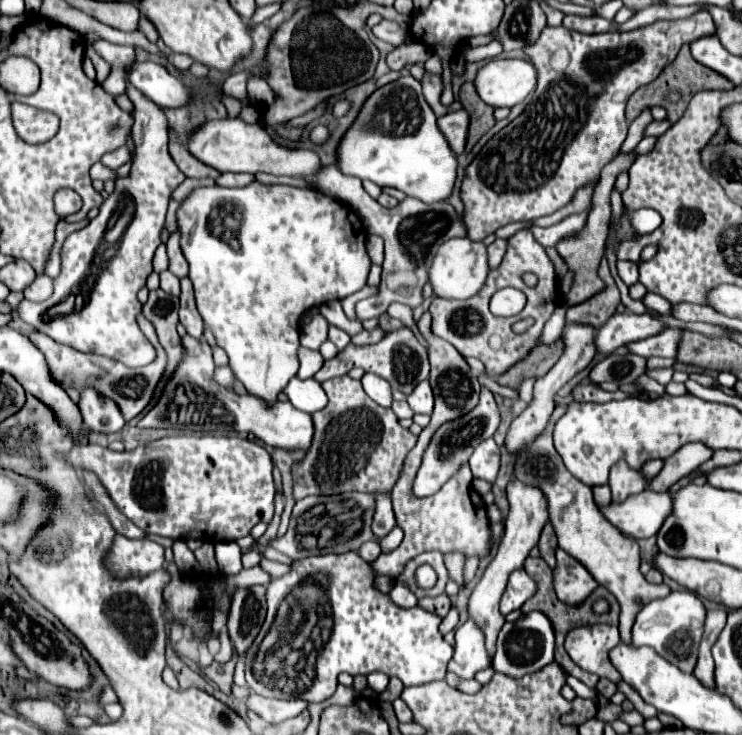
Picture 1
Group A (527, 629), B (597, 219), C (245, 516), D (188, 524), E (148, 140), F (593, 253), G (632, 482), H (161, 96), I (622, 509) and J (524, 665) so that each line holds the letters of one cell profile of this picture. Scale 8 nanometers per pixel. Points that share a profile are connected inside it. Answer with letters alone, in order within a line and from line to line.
A J
B F
C D
E
G
H
I

